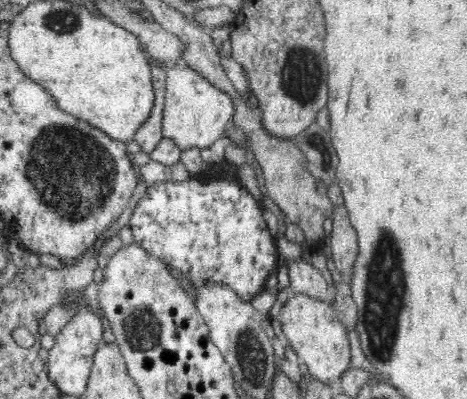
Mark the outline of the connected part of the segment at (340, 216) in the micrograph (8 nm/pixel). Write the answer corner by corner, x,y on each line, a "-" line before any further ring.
335,204
333,207
331,230
331,253
335,267
343,274
345,279
353,275
353,265
357,259
357,230
350,222
347,208

